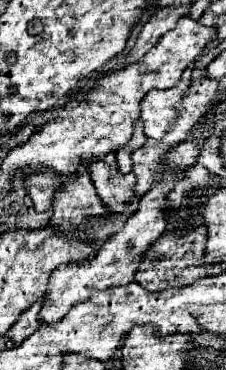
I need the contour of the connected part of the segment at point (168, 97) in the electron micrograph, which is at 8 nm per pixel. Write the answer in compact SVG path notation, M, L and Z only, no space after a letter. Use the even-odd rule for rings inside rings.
M189 65L180 82L174 88L168 90L150 90L142 102L140 102L140 120L144 122L144 134L148 138L156 138L160 140L166 130L174 124L176 120L176 102L182 100L184 92L188 90L190 84L190 74L193 72L193 65Z

